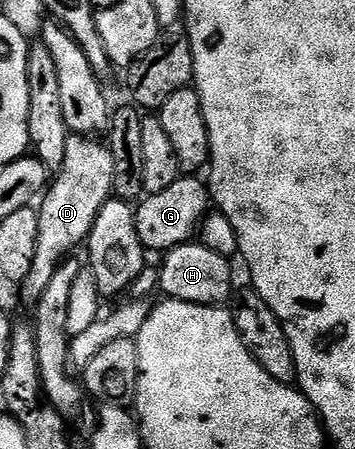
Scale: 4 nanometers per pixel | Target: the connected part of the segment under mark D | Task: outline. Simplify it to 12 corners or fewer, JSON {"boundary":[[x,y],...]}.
{"boundary":[[69,134],[38,203],[34,266],[18,287],[39,302],[87,244],[113,198],[107,142]]}

